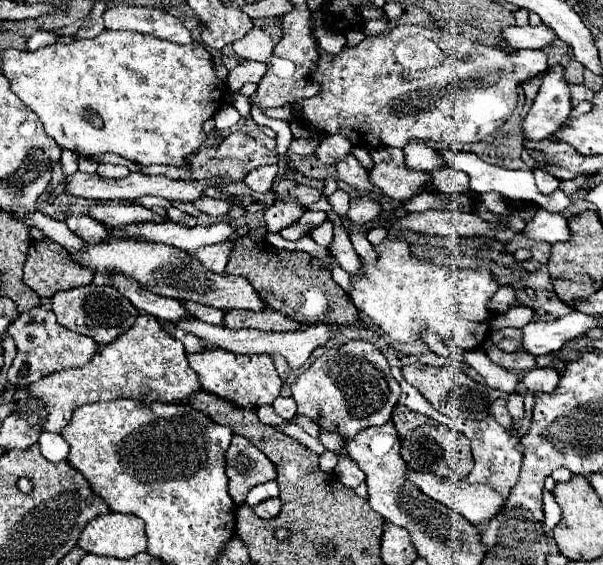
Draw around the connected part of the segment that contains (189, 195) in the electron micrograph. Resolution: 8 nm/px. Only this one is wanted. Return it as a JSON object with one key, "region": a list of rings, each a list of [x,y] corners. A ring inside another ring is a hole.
{"region":[[[76,171],[70,181],[68,181],[68,191],[76,197],[86,197],[86,199],[116,199],[116,201],[130,201],[134,197],[142,197],[142,195],[158,195],[164,199],[178,199],[178,201],[194,201],[198,197],[202,197],[204,187],[212,187],[212,181],[180,181],[180,179],[168,179],[168,177],[160,177],[160,175],[142,175],[142,173],[130,173],[124,179],[104,179],[98,173],[82,173]]]}

